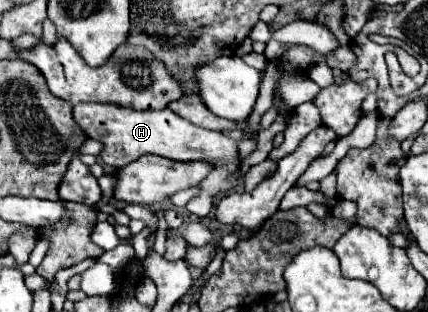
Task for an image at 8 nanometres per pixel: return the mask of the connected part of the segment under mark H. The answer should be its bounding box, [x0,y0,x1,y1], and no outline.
[73,102,237,216]

